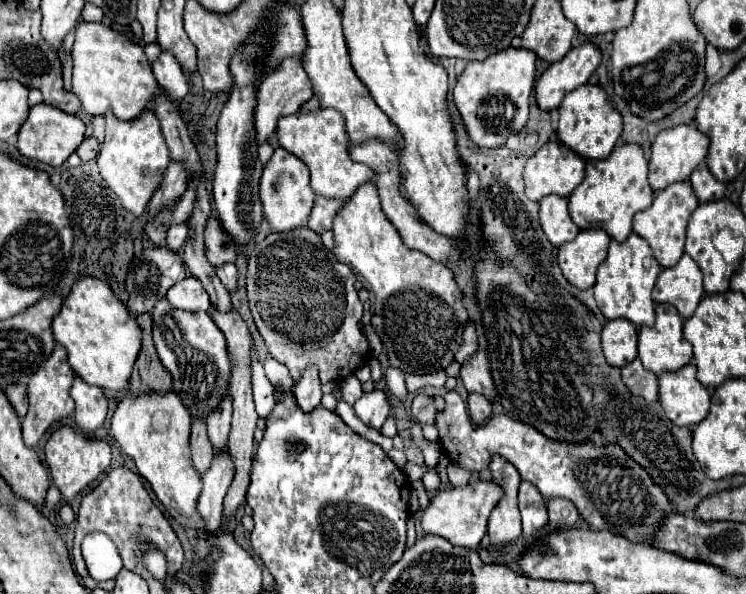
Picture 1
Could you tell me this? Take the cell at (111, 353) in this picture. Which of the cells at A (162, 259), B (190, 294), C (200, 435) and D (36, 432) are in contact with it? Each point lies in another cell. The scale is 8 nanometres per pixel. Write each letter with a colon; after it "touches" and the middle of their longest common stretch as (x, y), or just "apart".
A: touches (128, 310)
B: apart
C: apart
D: touches (67, 358)

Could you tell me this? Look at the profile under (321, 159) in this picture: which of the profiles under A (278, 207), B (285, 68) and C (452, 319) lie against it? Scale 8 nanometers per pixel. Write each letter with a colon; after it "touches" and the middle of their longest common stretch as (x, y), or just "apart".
A: touches (305, 164)
B: touches (283, 115)
C: touches (357, 188)

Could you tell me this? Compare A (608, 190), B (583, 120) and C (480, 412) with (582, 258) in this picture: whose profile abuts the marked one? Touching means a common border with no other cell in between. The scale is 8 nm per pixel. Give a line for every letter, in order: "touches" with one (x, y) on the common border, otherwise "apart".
A: touches (599, 228)
B: apart
C: apart

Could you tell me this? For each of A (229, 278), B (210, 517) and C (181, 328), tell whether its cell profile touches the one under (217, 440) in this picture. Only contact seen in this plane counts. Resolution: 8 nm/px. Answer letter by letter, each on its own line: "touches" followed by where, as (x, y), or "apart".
A: apart
B: touches (219, 452)
C: touches (215, 408)

